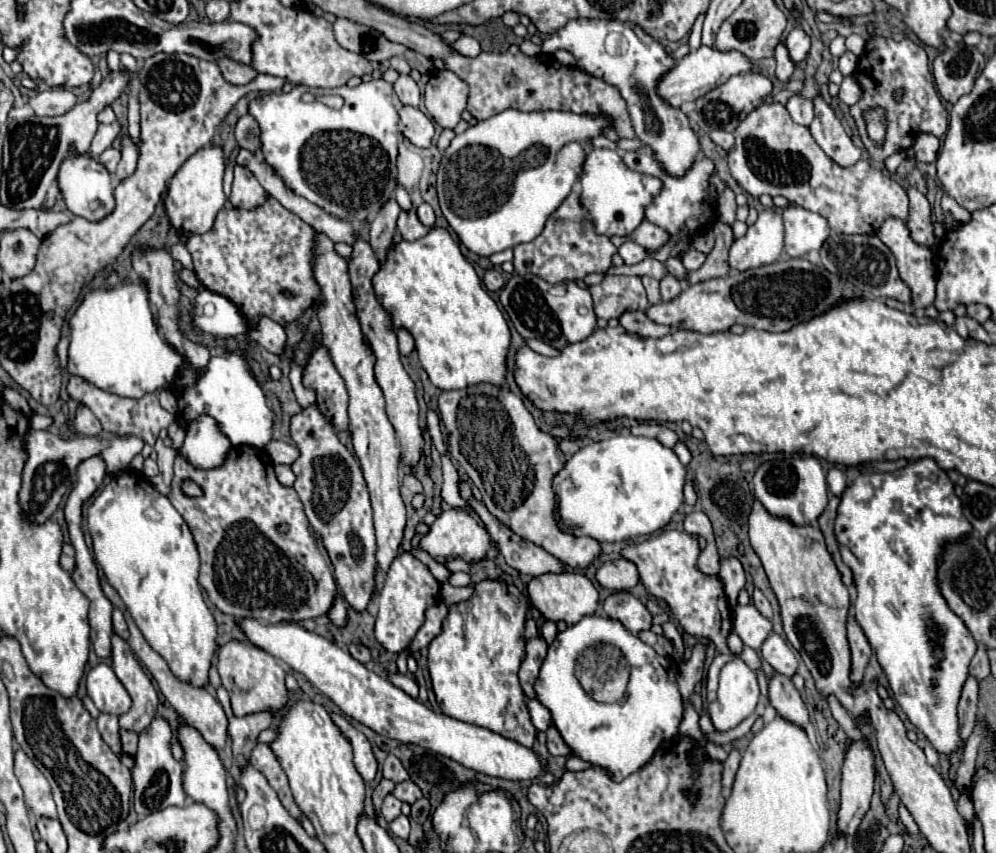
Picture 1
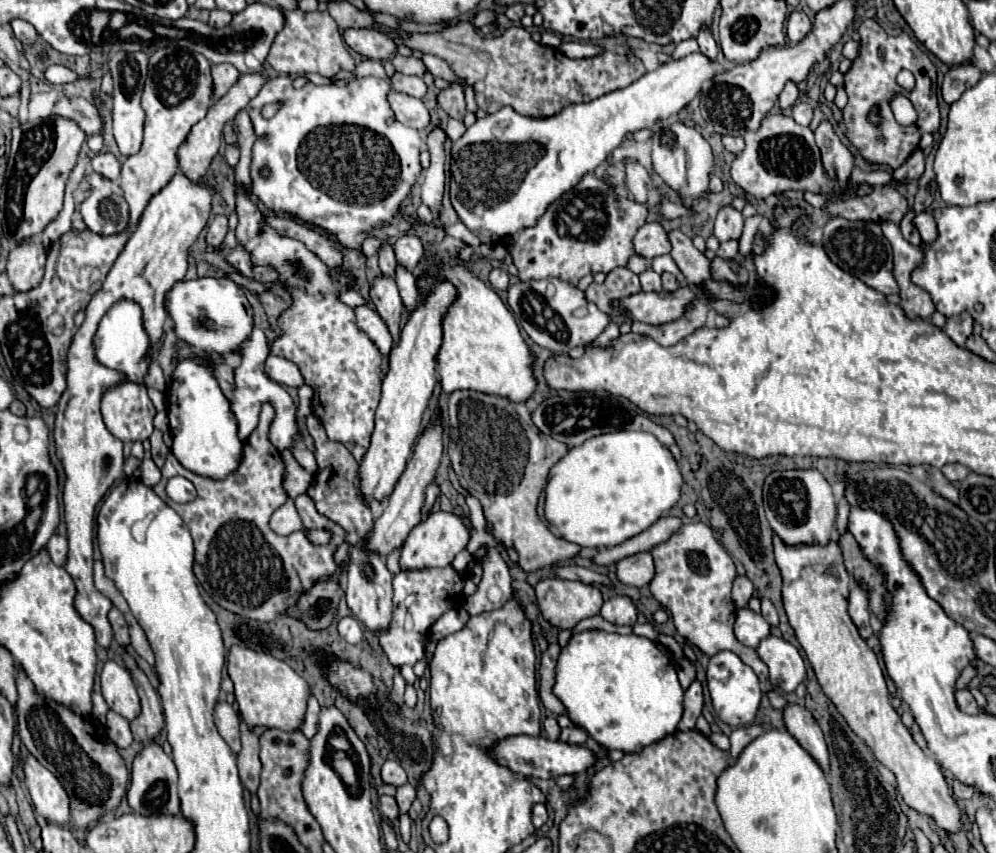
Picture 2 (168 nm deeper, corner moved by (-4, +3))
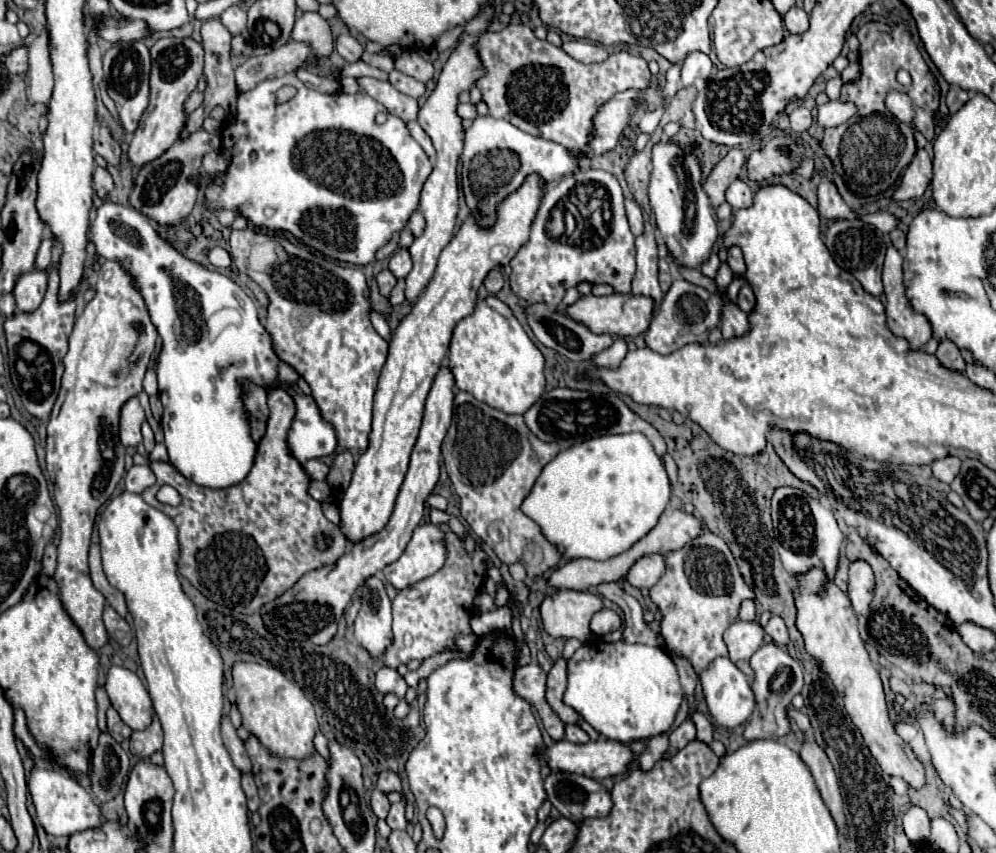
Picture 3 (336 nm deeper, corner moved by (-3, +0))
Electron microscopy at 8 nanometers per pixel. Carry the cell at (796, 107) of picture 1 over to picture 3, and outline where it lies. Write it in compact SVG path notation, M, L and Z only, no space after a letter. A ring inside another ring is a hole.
M797 107L789 113L789 119L791 119L791 129L795 133L803 133L803 131L809 131L811 123L813 123L813 115L809 109L805 107Z

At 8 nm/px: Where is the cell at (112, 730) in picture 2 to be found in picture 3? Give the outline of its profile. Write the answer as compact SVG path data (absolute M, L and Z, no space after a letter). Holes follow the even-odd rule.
M109 707L107 709L107 731L111 733L111 737L115 739L115 741L123 741L123 739L129 739L129 735L133 733L123 721L121 721L121 717L119 717L119 713L113 709L113 707Z

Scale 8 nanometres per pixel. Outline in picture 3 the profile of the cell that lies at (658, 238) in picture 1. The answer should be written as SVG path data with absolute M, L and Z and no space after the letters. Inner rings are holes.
M725 297L725 305L723 305L723 319L721 319L721 333L723 333L723 339L733 339L733 337L739 337L739 335L745 335L749 333L749 319L747 315L733 303L727 301Z

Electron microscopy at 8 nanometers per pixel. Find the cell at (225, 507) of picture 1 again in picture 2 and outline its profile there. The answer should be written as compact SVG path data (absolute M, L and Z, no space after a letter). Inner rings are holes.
M270 404L262 406L260 422L250 438L244 442L244 454L240 466L222 480L198 476L186 470L174 454L168 454L162 468L162 480L154 486L154 492L180 514L180 518L190 528L196 546L194 574L208 596L222 608L260 622L272 622L284 616L302 594L306 594L316 582L328 582L336 564L332 552L344 542L344 530L316 512L310 496L302 494L294 498L296 510L302 518L302 530L290 536L278 536L270 530L268 518L286 502L286 492L282 488L284 462L280 452L268 440L268 426L274 418L274 408ZM172 476L184 476L194 482L198 496L192 502L178 504L168 498L166 482ZM308 530L330 530L332 538L328 544L318 546L308 540Z

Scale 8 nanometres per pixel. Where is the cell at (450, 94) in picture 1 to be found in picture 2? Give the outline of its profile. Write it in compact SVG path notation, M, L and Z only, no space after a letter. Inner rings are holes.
M450 82L446 90L440 90L438 94L438 106L456 120L462 120L466 114L466 100L464 100L464 88L460 82Z

